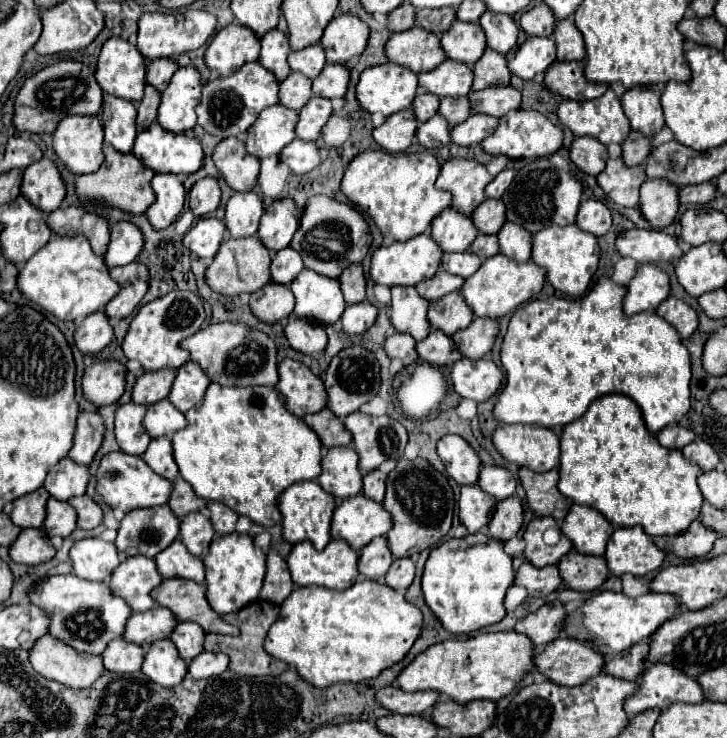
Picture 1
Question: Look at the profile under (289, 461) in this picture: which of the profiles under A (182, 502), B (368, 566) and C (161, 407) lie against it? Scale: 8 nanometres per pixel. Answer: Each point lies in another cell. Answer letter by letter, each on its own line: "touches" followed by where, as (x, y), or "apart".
A: touches (192, 488)
B: apart
C: touches (178, 430)

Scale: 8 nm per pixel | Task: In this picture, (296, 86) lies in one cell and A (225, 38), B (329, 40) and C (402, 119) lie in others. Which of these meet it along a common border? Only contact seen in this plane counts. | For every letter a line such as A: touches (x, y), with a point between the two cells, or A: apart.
A: apart
B: apart
C: apart

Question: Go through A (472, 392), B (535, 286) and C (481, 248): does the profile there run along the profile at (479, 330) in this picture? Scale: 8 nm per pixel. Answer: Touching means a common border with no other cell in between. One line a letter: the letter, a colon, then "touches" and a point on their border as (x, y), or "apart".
A: touches (475, 359)
B: touches (486, 316)
C: apart

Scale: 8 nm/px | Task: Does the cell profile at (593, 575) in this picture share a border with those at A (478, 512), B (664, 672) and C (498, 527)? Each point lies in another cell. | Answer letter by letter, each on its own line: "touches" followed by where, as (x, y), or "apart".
A: apart
B: apart
C: apart

